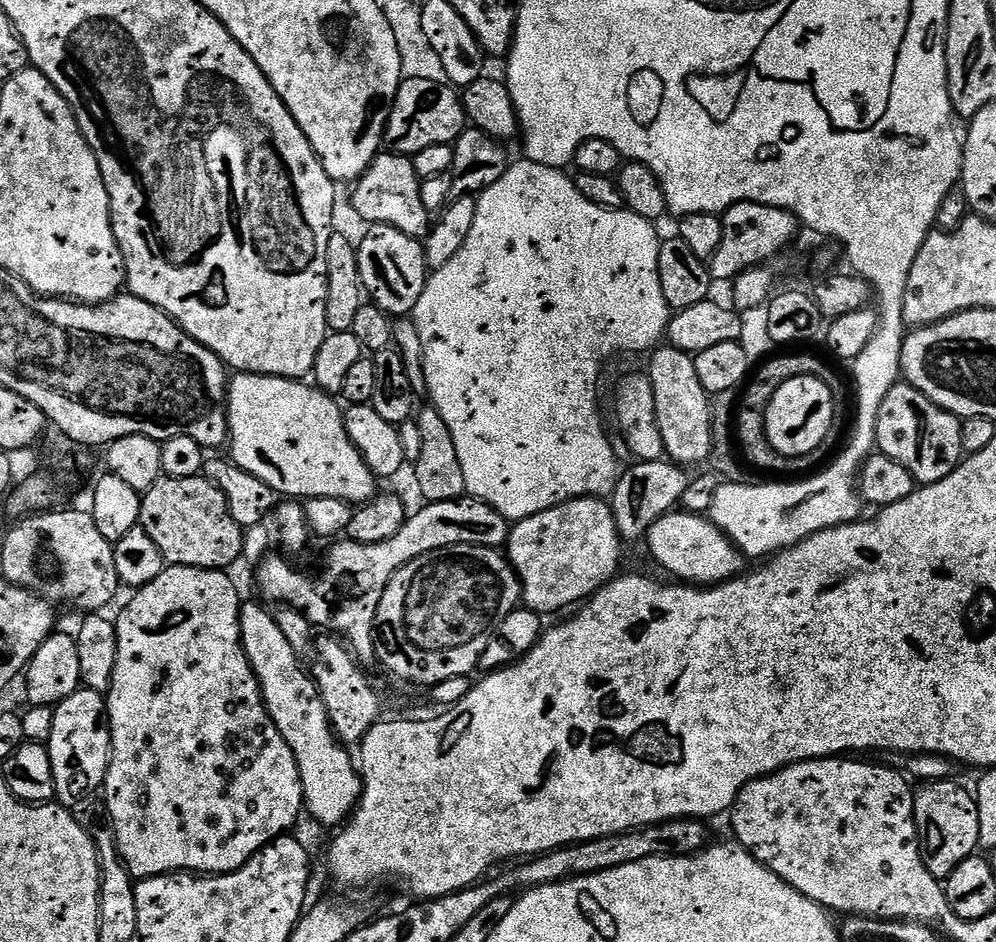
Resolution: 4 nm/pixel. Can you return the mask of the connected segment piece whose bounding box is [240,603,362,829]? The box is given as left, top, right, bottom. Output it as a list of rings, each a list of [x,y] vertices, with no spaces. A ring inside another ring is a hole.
[[[245,603],[241,607],[240,643],[260,684],[266,710],[298,762],[307,815],[309,812],[318,823],[335,829],[356,811],[362,791],[362,776],[357,765],[356,768],[352,765],[352,756],[348,753],[351,751],[332,731],[315,679],[300,669],[301,657],[296,655],[294,646],[286,642],[286,634],[282,634],[275,615],[271,611],[268,613],[263,603],[260,604]]]

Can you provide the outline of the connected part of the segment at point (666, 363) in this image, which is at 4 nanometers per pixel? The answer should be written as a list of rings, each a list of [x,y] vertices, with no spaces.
[[[671,346],[657,347],[651,356],[646,375],[654,390],[654,410],[667,459],[681,466],[705,463],[713,446],[712,402],[702,382],[698,382],[695,359]]]

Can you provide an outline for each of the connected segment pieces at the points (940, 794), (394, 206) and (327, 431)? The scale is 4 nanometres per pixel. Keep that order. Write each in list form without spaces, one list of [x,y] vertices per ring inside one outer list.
[[[955,779],[934,780],[923,785],[915,793],[914,814],[916,815],[916,833],[920,835],[920,853],[926,862],[926,870],[934,874],[938,881],[945,881],[948,875],[968,856],[977,851],[978,806],[976,797]]]
[[[391,150],[381,151],[364,175],[355,181],[352,208],[362,219],[368,220],[369,225],[389,224],[402,230],[402,234],[423,238],[430,227],[430,213],[422,202],[421,183],[422,179],[409,157]]]
[[[241,372],[228,381],[230,459],[284,498],[338,498],[359,506],[377,495],[378,477],[346,434],[341,405],[311,383]]]

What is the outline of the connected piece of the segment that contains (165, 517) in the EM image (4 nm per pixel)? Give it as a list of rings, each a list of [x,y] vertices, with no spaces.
[[[203,474],[190,478],[161,475],[160,480],[143,493],[139,527],[154,538],[154,546],[162,550],[165,561],[178,568],[228,570],[244,555],[245,529],[234,522],[226,494]]]

